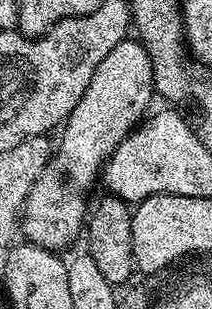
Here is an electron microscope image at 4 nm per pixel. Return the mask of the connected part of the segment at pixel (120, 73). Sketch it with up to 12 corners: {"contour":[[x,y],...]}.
{"contour":[[140,40],[111,47],[27,195],[28,244],[62,251],[85,196],[155,101]]}

